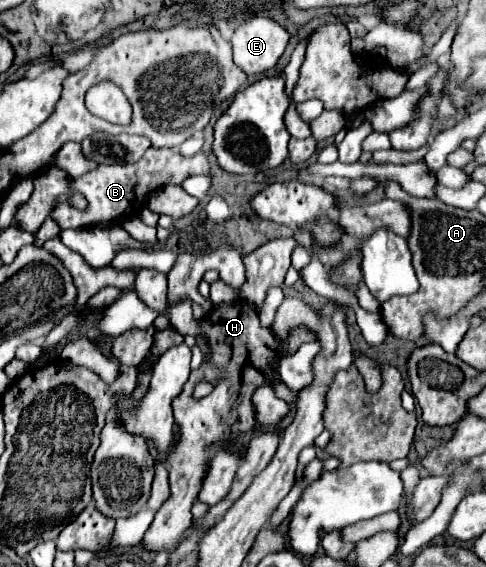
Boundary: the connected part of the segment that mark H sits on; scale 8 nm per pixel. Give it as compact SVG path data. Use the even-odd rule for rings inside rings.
M140 269L134 283L134 293L142 303L158 311L160 315L166 315L170 325L182 333L182 335L206 335L210 347L212 347L212 363L202 363L198 371L192 371L188 383L184 385L184 391L174 399L174 419L180 425L180 439L176 447L168 455L170 463L170 489L172 495L164 503L164 507L156 513L152 525L148 527L144 535L144 549L146 551L174 551L180 543L182 533L192 523L190 507L200 491L200 485L206 475L206 463L210 459L210 445L216 445L220 441L234 441L240 433L246 433L254 427L256 417L252 409L252 391L262 383L272 383L272 365L278 367L278 359L282 353L282 345L272 333L272 329L266 329L260 325L258 315L244 305L242 301L236 301L232 305L220 305L214 307L202 321L194 321L192 309L188 307L188 301L184 303L168 303L168 283L166 275L158 273L154 269ZM276 351L276 353L274 353ZM250 365L250 369L248 369ZM200 381L214 383L214 391L206 395L202 401L192 401L192 391Z

